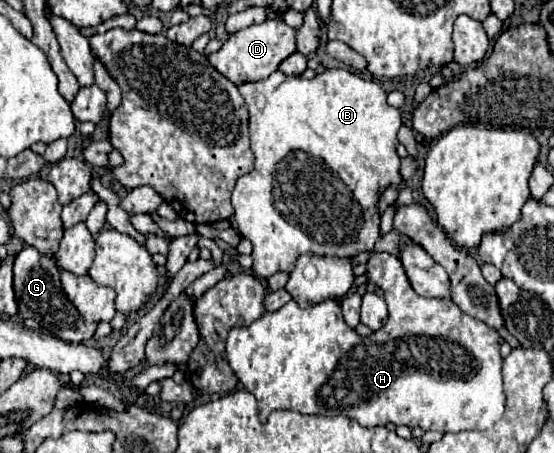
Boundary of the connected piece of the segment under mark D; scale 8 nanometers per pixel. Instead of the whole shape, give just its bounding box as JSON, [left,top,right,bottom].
[208,20,296,84]

